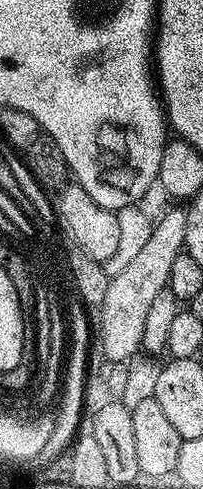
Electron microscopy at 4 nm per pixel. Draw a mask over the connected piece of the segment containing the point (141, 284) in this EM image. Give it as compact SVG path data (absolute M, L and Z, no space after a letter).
M173 206L169 213L153 225L151 238L139 250L139 255L119 270L119 274L110 276L107 294L103 298L100 309L105 313L105 352L118 362L128 362L143 348L143 326L147 326L147 310L151 310L151 301L159 290L165 288L171 274L171 262L185 246L187 234L186 209Z

